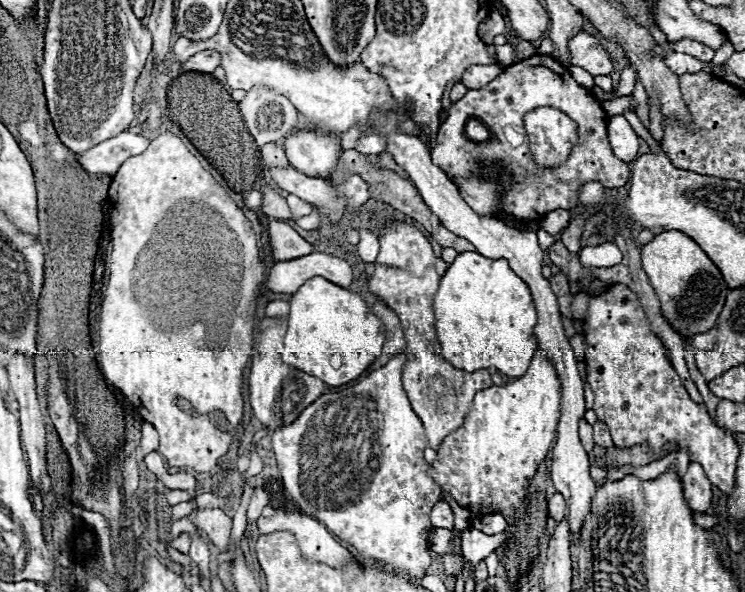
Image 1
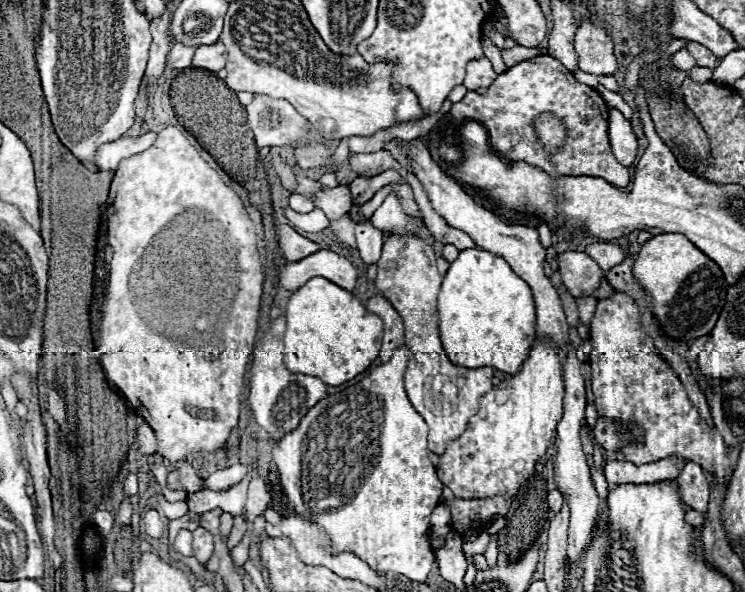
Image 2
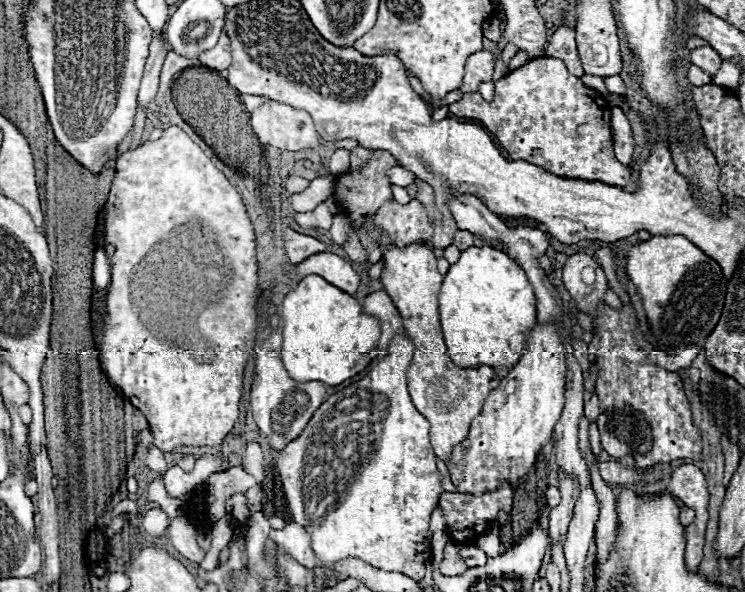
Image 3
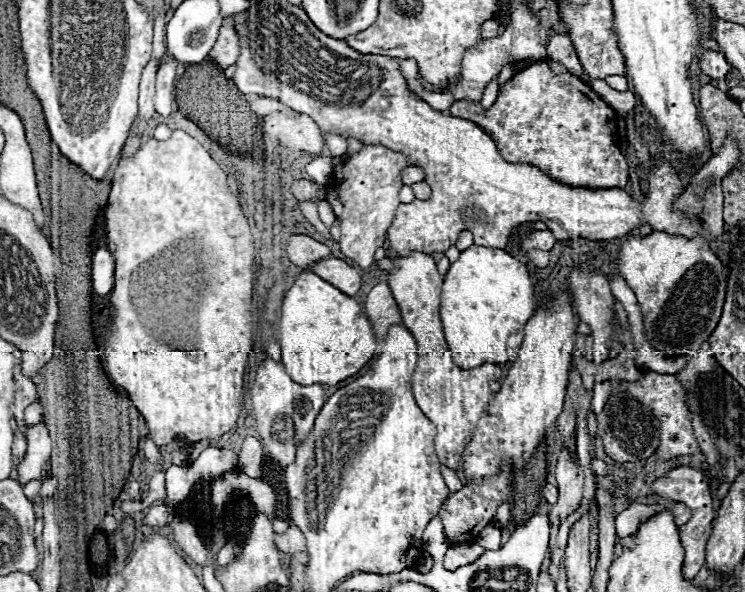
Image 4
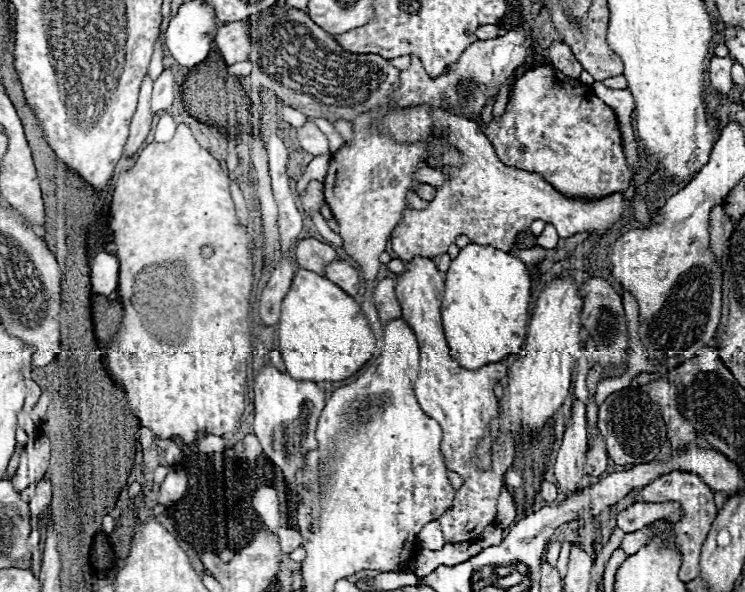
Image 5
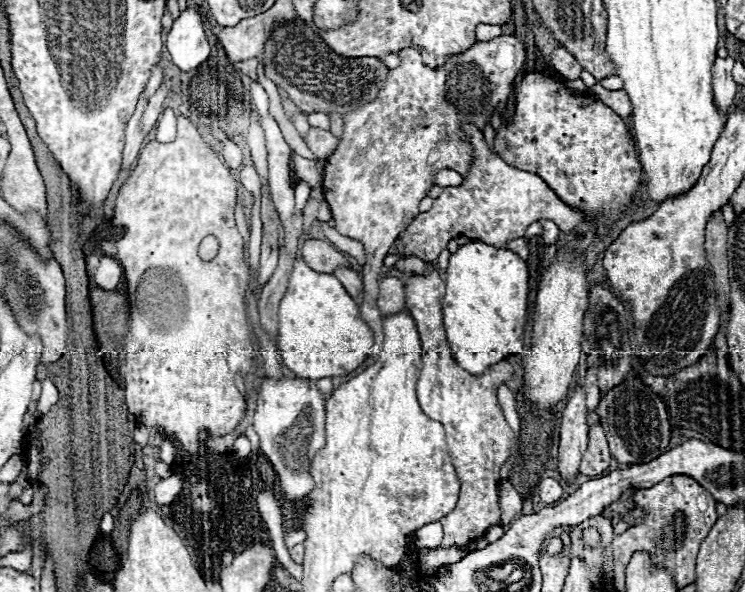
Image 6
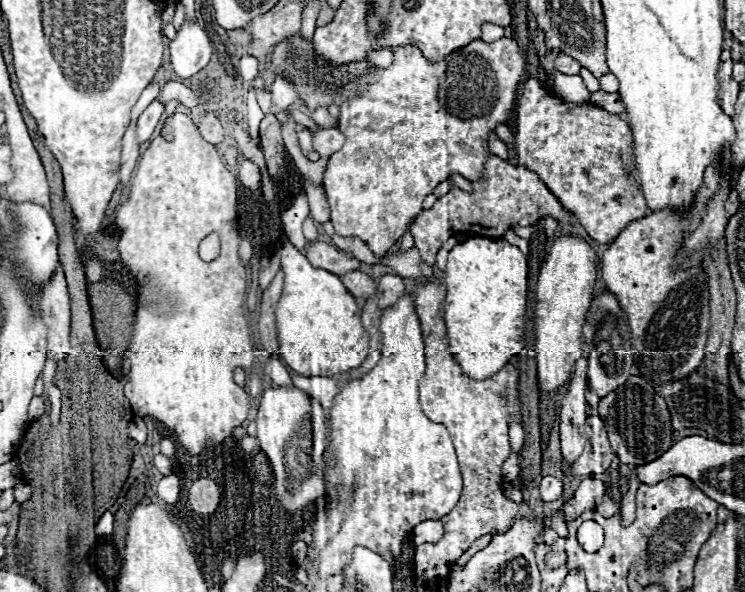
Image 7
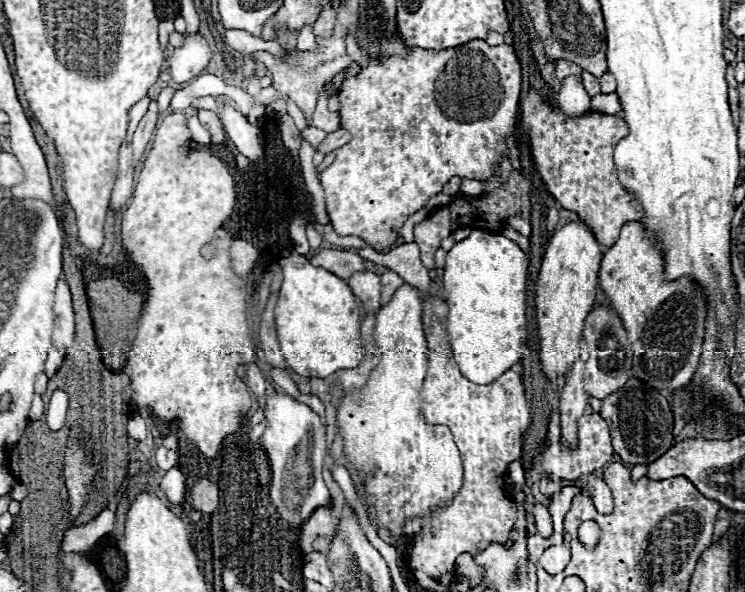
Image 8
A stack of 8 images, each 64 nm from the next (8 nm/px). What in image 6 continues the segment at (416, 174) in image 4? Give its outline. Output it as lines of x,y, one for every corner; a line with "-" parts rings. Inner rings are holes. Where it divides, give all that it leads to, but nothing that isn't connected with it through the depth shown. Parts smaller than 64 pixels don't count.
442,170
434,176
434,182
438,186
462,186
462,176
454,170

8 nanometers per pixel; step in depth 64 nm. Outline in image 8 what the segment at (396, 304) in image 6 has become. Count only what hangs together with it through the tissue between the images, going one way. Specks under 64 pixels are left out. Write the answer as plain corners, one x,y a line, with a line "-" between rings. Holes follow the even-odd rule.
390,268
380,278
382,278
382,304
386,304
386,302
390,302
394,290
404,284
404,280

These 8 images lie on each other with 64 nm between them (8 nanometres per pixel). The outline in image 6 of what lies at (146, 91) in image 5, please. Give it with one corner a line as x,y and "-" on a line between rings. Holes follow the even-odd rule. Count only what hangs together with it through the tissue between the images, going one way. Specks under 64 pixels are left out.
140,98
138,108
136,108
134,116
130,118
128,128
126,128
126,146
124,146
124,162
122,162
124,170
128,170
136,162
140,148
142,148
142,142
144,142
144,134
140,128
140,118
142,118
144,108
146,108
146,102
144,102
144,98

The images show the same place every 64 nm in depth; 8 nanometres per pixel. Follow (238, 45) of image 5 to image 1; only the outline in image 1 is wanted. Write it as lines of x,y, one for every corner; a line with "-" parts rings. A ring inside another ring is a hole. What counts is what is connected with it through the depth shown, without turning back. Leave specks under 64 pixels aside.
202,50
194,54
186,64
182,64
182,72
196,70
196,72
212,74
218,66
220,66
220,54
216,50

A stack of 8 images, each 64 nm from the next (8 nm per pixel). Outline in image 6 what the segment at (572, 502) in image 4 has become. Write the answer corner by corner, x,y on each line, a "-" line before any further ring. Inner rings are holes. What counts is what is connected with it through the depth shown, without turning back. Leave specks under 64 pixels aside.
574,384
572,392
566,400
562,412
562,426
560,426
560,474
566,480
574,480
578,474
578,466
582,454
588,446
588,426
586,426
588,410
584,402
584,388

